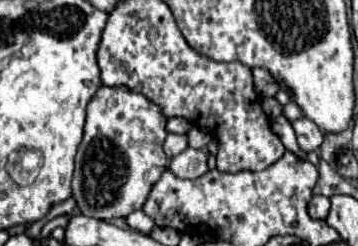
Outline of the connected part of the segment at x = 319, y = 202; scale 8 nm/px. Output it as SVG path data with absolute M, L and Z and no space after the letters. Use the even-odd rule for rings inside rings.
M313 197L309 201L309 215L313 219L325 219L329 215L329 199L327 197Z

